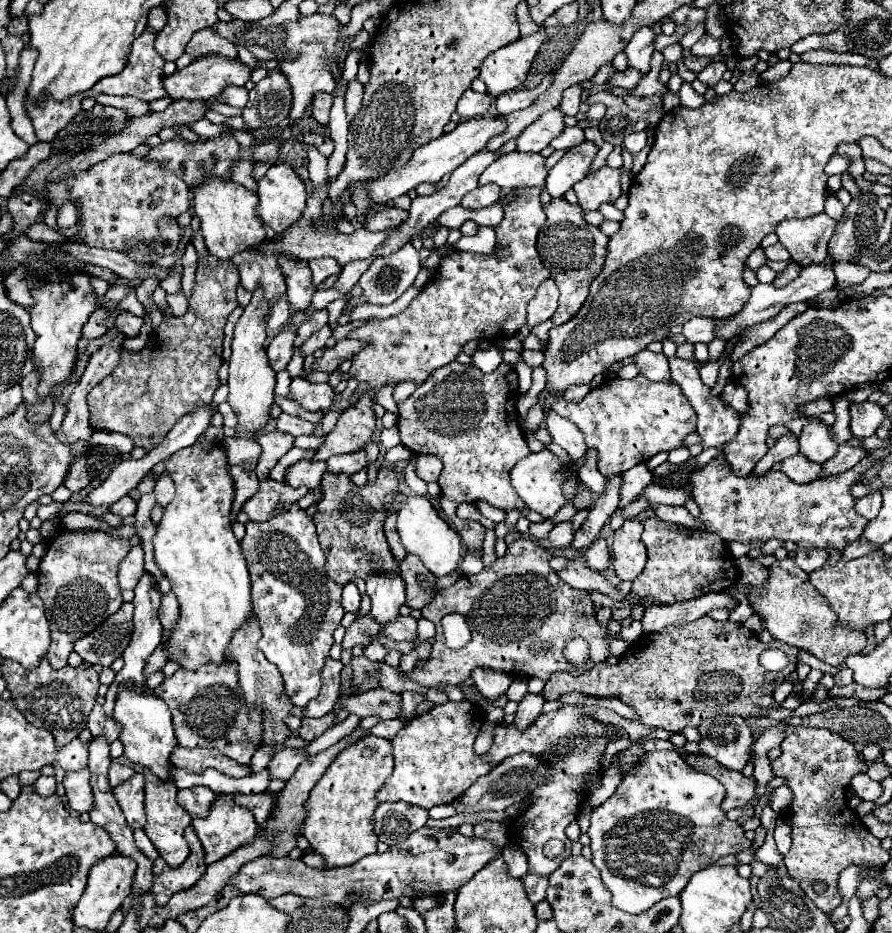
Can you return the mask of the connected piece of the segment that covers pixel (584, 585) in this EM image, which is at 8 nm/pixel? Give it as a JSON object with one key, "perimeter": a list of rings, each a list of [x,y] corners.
{"perimeter":[[[571,559],[569,561],[569,567],[565,571],[559,571],[559,577],[569,583],[571,587],[577,587],[577,589],[597,589],[601,591],[603,595],[607,595],[609,599],[617,601],[617,603],[629,603],[629,605],[639,605],[643,607],[643,611],[651,605],[661,605],[659,601],[653,601],[651,597],[639,597],[635,593],[627,593],[627,595],[621,595],[619,587],[615,587],[613,583],[609,583],[601,573],[593,571],[587,567],[587,563],[583,559]]]}

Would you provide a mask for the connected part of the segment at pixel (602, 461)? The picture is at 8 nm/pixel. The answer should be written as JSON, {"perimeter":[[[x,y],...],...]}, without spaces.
{"perimeter":[[[643,375],[631,381],[619,377],[609,379],[587,393],[581,403],[567,403],[563,395],[555,395],[551,409],[569,421],[575,421],[585,435],[587,447],[599,451],[597,465],[603,475],[619,475],[641,461],[649,461],[659,451],[681,447],[683,439],[695,433],[697,425],[697,413],[677,383],[653,383]]]}

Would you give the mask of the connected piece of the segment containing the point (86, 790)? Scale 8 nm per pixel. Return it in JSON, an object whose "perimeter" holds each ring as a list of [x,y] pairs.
{"perimeter":[[[81,769],[65,773],[63,779],[69,807],[77,813],[89,813],[93,809],[93,791],[89,787],[89,775],[89,769]]]}

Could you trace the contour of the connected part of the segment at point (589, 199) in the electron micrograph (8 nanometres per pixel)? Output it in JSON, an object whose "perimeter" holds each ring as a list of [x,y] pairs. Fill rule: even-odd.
{"perimeter":[[[603,167],[597,173],[587,175],[579,183],[575,183],[573,189],[579,197],[579,205],[585,211],[597,211],[603,203],[615,203],[619,199],[619,169]]]}

